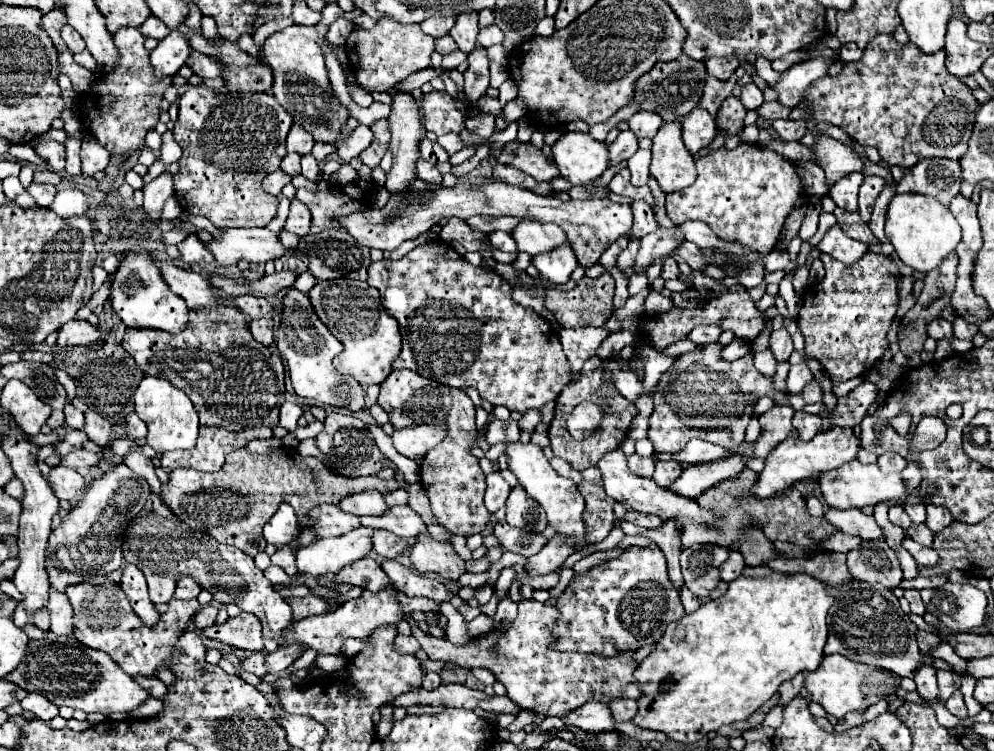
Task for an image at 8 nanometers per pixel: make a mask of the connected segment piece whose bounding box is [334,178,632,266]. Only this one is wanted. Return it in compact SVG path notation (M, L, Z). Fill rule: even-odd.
M416 178L404 194L390 194L390 200L384 208L368 208L348 216L336 216L334 222L340 224L358 244L366 248L378 250L396 250L406 240L416 240L420 234L428 232L440 218L460 218L468 220L470 216L516 216L520 220L536 220L536 222L554 222L566 234L572 246L580 250L578 264L592 266L598 262L602 252L616 242L620 236L626 236L632 230L632 210L630 204L616 204L610 198L594 198L594 200L568 200L562 202L558 198L544 198L530 190L492 182L482 184L478 188L470 184L456 184L454 188L444 188L438 184L424 184L424 180Z

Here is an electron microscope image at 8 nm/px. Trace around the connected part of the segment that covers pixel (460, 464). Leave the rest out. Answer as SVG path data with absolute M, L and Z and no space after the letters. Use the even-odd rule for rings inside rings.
M394 370L380 384L378 404L390 416L396 430L418 424L442 424L446 428L444 440L434 446L420 464L420 484L426 490L432 510L442 526L460 536L482 532L490 520L490 512L484 506L486 476L478 466L478 458L470 452L478 446L478 430L474 424L476 410L470 396L464 390L438 384L414 374L412 370Z

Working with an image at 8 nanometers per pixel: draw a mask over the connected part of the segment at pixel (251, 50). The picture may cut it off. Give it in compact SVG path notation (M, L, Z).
M242 34L242 38L236 40L236 46L238 46L240 50L244 50L246 54L250 54L250 56L258 56L258 54L260 54L260 50L256 48L256 44L254 44L254 40L252 40L250 34Z

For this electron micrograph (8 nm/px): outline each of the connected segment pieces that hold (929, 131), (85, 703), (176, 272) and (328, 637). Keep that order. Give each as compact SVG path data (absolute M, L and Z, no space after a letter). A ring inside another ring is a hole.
M880 34L864 48L862 60L846 64L838 76L820 78L804 102L812 104L812 118L816 122L834 124L862 146L878 148L880 158L890 166L912 168L920 160L936 156L960 160L968 150L968 138L974 128L978 106L972 90L946 70L944 56L944 50L924 54L910 42L902 46L890 34Z
M50 632L46 638L30 640L24 662L20 662L20 666L12 674L8 674L8 678L24 686L24 690L28 692L44 694L56 706L80 708L86 714L92 712L100 712L104 716L110 716L114 712L130 714L132 710L142 706L150 696L106 652L82 646L74 636L56 638Z
M170 262L156 264L160 266L160 272L164 274L164 280L168 282L170 290L182 296L190 310L204 310L208 306L216 306L216 296L210 292L208 280L204 280L200 274L176 268Z
M386 586L380 592L364 590L360 598L348 600L336 610L294 622L292 640L308 644L308 648L316 650L320 656L322 654L340 654L346 638L370 638L370 634L374 630L378 630L380 626L388 626L388 624L398 626L402 622L402 618L404 618L404 612L398 602L398 590L394 586Z

